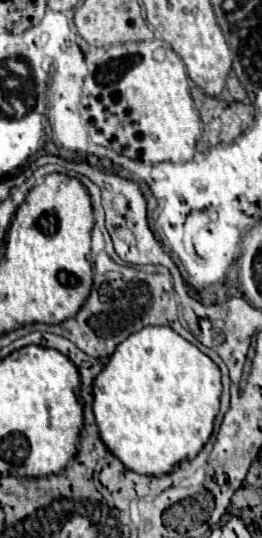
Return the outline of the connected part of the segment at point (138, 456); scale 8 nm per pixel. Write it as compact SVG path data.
M144 327L136 333L132 333L126 341L122 341L116 351L110 355L108 365L100 371L100 375L94 379L94 403L92 403L92 411L96 417L96 425L100 431L100 439L104 441L104 445L124 463L126 469L142 473L142 475L164 475L170 473L170 469L184 461L184 459L194 459L198 455L198 451L204 447L204 443L208 441L208 437L212 435L212 421L218 413L218 401L220 401L220 393L222 393L222 383L220 383L220 369L216 367L216 363L204 355L196 345L192 345L190 341L186 341L184 337L180 337L176 331L172 331L170 327Z

